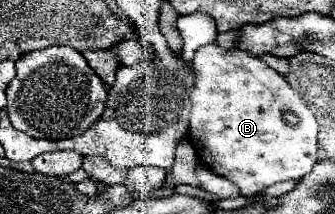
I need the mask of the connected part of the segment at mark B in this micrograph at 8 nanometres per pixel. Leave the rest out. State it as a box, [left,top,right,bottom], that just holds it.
[189,43,319,195]

